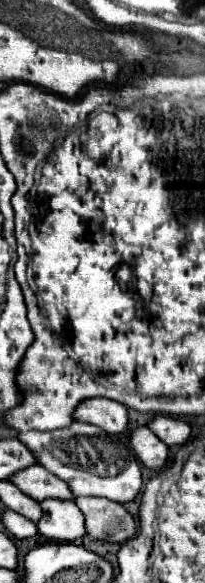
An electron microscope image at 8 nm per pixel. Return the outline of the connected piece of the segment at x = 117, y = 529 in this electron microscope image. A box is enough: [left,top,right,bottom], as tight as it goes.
[75,496,137,544]

